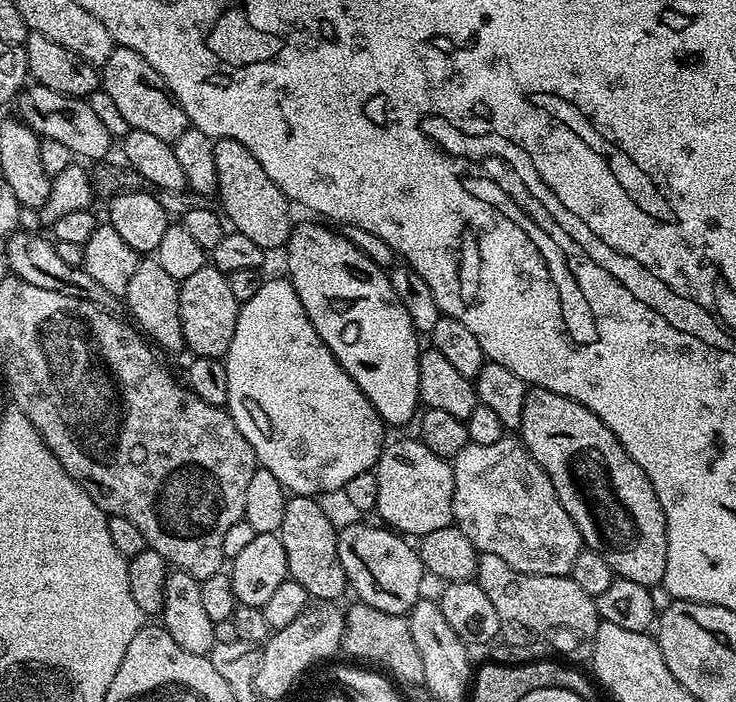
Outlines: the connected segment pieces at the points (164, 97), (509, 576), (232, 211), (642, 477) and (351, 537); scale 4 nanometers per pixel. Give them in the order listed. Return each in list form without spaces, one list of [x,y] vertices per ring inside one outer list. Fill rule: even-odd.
[[[113,47],[110,58],[106,58],[99,73],[102,91],[110,94],[110,99],[118,106],[122,118],[126,118],[129,129],[146,130],[157,138],[174,142],[189,128],[188,115],[172,97],[172,92],[158,70],[154,70],[154,66],[150,66],[150,62],[146,62],[138,50]]]
[[[480,552],[476,558],[476,584],[494,605],[500,623],[500,636],[513,650],[549,648],[549,653],[580,660],[591,657],[592,643],[602,623],[593,596],[586,594],[567,576],[535,576],[512,568],[498,554]]]
[[[216,140],[213,148],[214,170],[218,174],[216,192],[220,196],[219,207],[227,223],[266,250],[283,249],[294,227],[293,209],[288,197],[272,181],[270,174],[262,170],[262,162],[258,162],[258,158],[254,158],[254,154],[250,154],[250,150],[242,146],[242,142]]]
[[[529,387],[524,393],[522,406],[522,422],[518,429],[519,439],[528,453],[546,470],[550,482],[554,486],[554,494],[558,494],[558,502],[562,502],[562,510],[570,514],[574,526],[578,526],[580,536],[584,540],[584,548],[592,548],[606,562],[610,562],[613,573],[621,580],[638,582],[642,586],[655,589],[663,585],[668,561],[668,527],[666,514],[658,502],[658,494],[654,492],[654,484],[626,454],[622,442],[586,406],[566,398],[562,394],[554,394],[554,390]]]
[[[348,524],[339,529],[336,541],[338,542],[338,558],[342,562],[342,570],[346,570],[346,578],[351,591],[357,592],[359,599],[365,604],[374,606],[378,610],[386,610],[386,614],[404,616],[411,612],[412,607],[421,599],[419,586],[424,575],[424,563],[420,561],[419,551],[412,548],[403,535],[397,534],[386,526],[375,528],[372,524]]]

